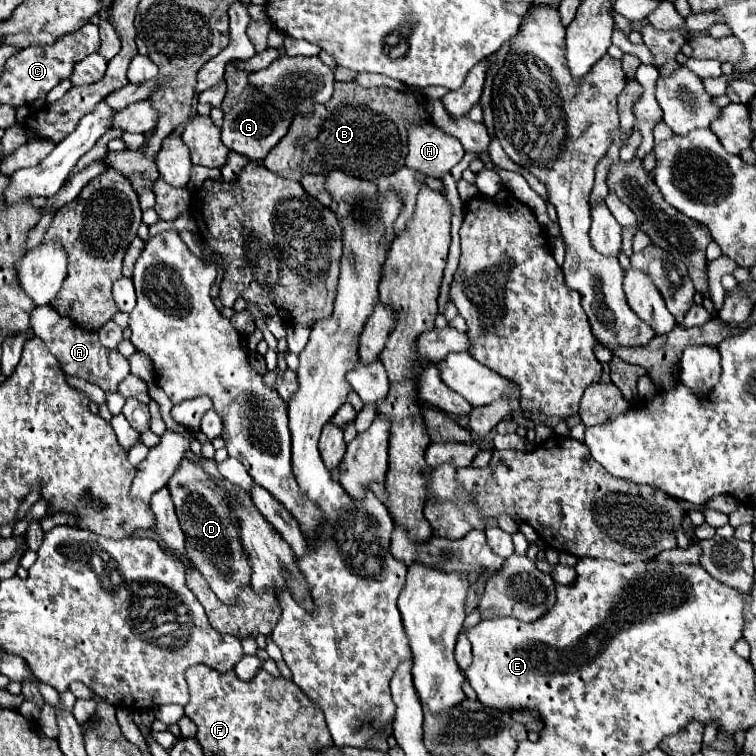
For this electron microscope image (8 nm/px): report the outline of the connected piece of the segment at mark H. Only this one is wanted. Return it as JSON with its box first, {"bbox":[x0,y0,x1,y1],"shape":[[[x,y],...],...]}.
{"bbox":[405,124,465,178],"shape":[[[431,124],[413,126],[409,132],[409,154],[405,166],[427,178],[443,178],[463,158],[463,154],[465,150],[457,138]]]}

